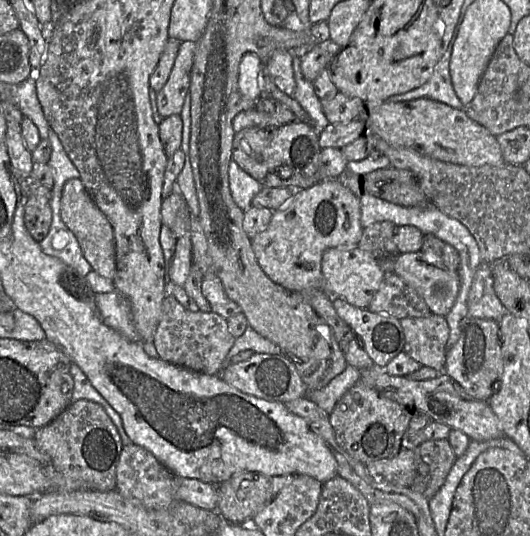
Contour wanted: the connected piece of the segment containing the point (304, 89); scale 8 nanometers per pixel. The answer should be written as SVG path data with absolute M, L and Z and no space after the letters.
M293 55L293 71L296 82L293 98L305 110L308 122L316 130L322 130L329 125L329 122L322 110L321 100L317 97L313 82L305 79L301 71L301 59Z

